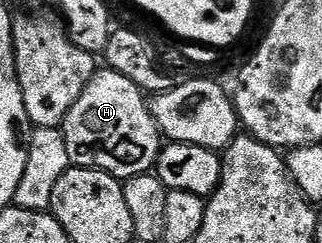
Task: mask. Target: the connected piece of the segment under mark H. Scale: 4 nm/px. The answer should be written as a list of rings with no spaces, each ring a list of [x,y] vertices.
[[[97,70],[65,117],[62,130],[72,166],[94,167],[121,181],[149,174],[160,156],[162,136],[145,92],[117,71]]]

